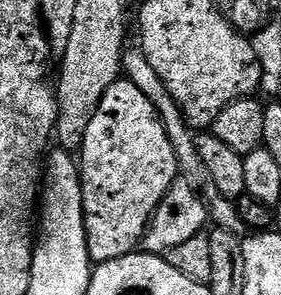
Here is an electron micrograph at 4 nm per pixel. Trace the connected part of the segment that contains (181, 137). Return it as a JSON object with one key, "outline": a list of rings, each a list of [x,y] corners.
{"outline":[[[127,50],[123,54],[122,68],[125,78],[132,83],[136,83],[136,87],[139,87],[140,91],[143,91],[144,95],[147,96],[149,102],[156,107],[158,116],[164,123],[164,129],[168,132],[169,142],[172,143],[176,151],[179,176],[181,180],[188,183],[188,187],[192,187],[205,201],[207,209],[210,211],[211,222],[219,229],[231,231],[231,233],[241,237],[245,236],[248,230],[239,217],[237,206],[227,200],[226,197],[220,195],[216,183],[213,182],[212,175],[209,174],[208,167],[205,166],[203,159],[196,152],[193,130],[187,124],[178,104],[172,99],[166,84],[163,83],[163,80],[153,70],[152,65],[148,63],[147,57],[141,53],[141,50]]]}

